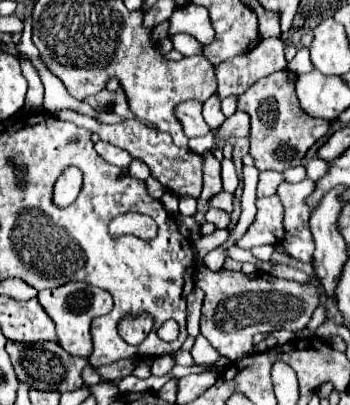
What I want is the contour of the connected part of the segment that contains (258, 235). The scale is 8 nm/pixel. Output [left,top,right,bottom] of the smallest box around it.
[235,222,283,250]

